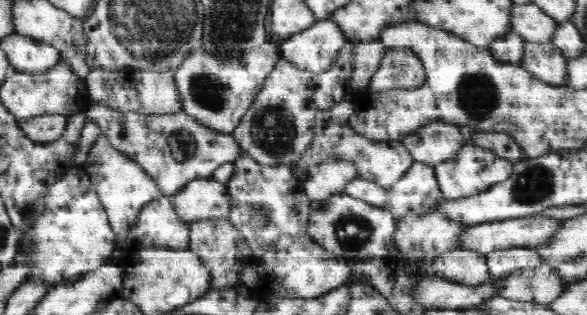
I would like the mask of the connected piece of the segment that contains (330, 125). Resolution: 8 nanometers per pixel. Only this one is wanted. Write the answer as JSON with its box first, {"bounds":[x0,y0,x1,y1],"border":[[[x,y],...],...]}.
{"bounds":[292,109,414,189],"border":[[[330,109],[316,113],[313,131],[314,138],[310,148],[307,148],[292,165],[294,172],[297,170],[297,172],[306,174],[322,162],[329,161],[330,158],[343,158],[343,160],[353,162],[360,177],[388,189],[399,178],[402,178],[403,174],[406,174],[406,171],[414,162],[408,149],[398,139],[378,141],[364,137],[364,135],[356,133],[350,125],[342,125],[336,122],[334,117],[330,115]]]}

